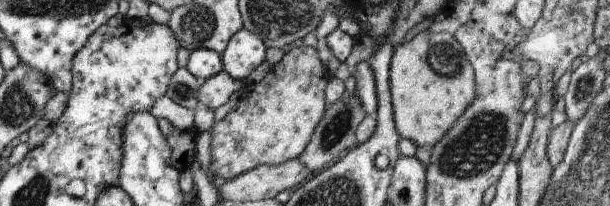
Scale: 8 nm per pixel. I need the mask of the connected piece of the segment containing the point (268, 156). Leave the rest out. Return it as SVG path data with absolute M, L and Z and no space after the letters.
M299 46L271 66L261 82L249 85L246 99L209 129L211 160L206 175L215 178L211 184L218 188L221 182L232 180L257 166L279 165L299 157L322 118L328 80L329 73L321 66L315 48Z

